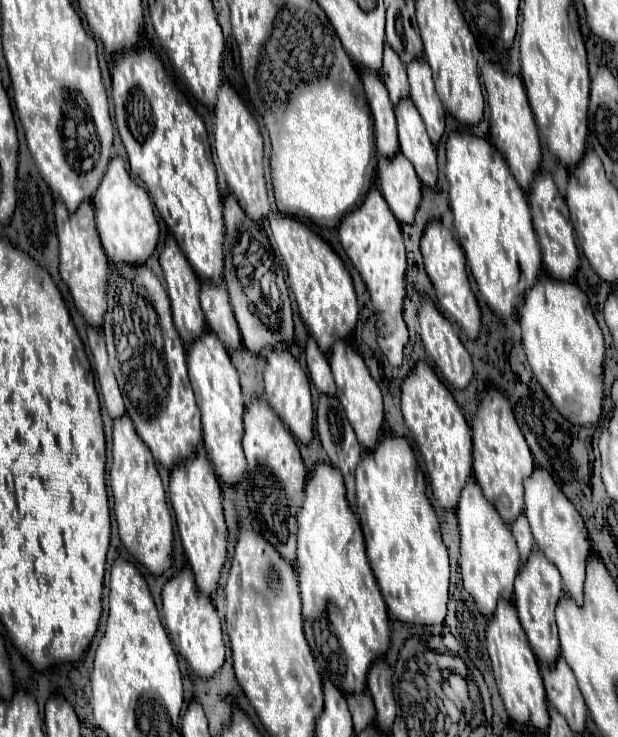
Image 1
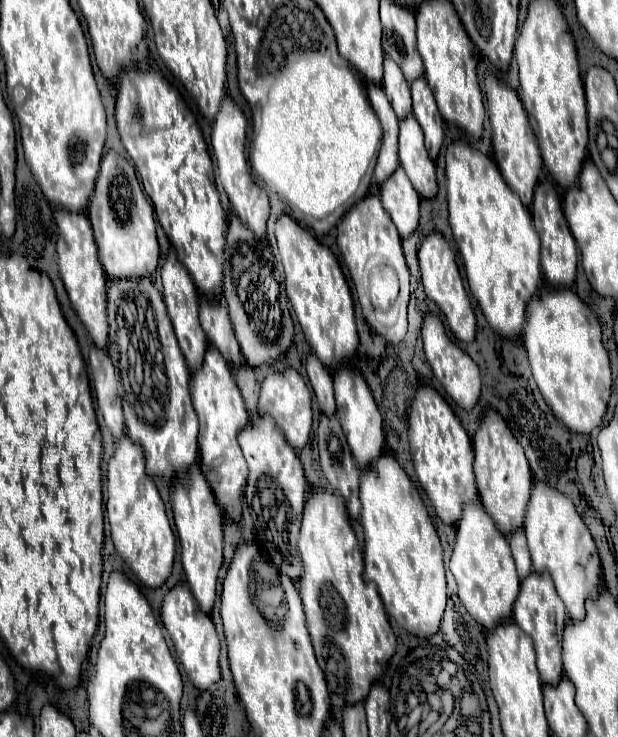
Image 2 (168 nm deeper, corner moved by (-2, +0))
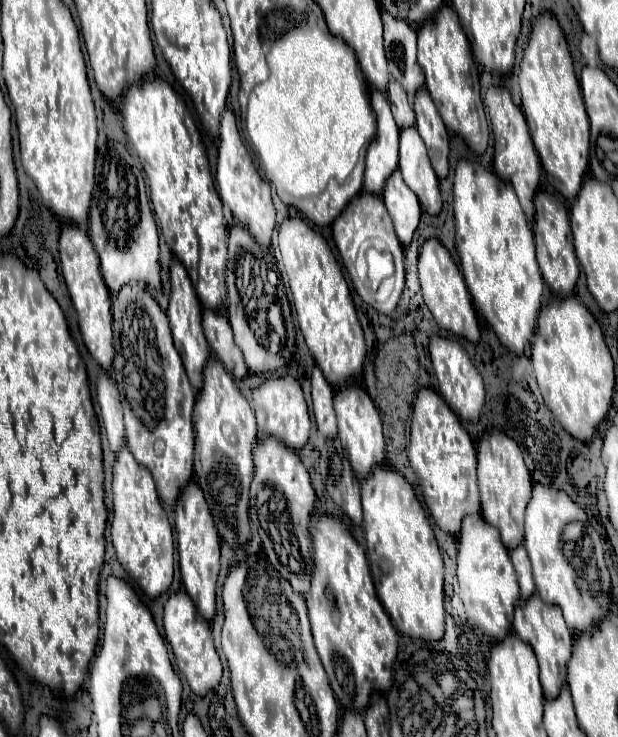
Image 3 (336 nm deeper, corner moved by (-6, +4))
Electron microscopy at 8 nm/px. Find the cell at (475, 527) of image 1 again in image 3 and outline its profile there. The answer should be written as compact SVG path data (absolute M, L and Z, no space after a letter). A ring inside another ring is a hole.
M470 515L462 521L462 531L458 537L458 583L468 619L488 637L504 639L510 631L514 605L520 599L518 577L498 531L492 525L486 525L482 515Z

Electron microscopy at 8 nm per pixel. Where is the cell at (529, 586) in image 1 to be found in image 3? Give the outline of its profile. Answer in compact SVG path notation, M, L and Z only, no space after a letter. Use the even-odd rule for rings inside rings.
M534 593L530 599L526 599L524 603L516 605L514 611L514 633L532 645L538 663L540 663L540 683L544 689L544 697L552 699L560 693L560 687L566 681L566 661L570 659L570 649L572 649L572 633L562 617L562 609L558 609L556 605L546 605L538 593Z

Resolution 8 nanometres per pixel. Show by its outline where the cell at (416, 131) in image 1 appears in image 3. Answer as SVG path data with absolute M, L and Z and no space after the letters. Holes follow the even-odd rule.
M404 127L400 131L400 167L406 185L418 195L420 205L430 213L438 215L442 207L438 177L430 165L426 147L422 137L418 137L418 129Z

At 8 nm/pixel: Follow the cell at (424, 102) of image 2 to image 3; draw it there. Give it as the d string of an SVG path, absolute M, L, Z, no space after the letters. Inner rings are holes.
M426 87L418 89L412 105L414 105L414 113L416 113L416 129L426 143L432 167L434 167L436 175L440 179L444 179L448 175L448 131L446 131L446 125L438 113L430 93L426 93Z

